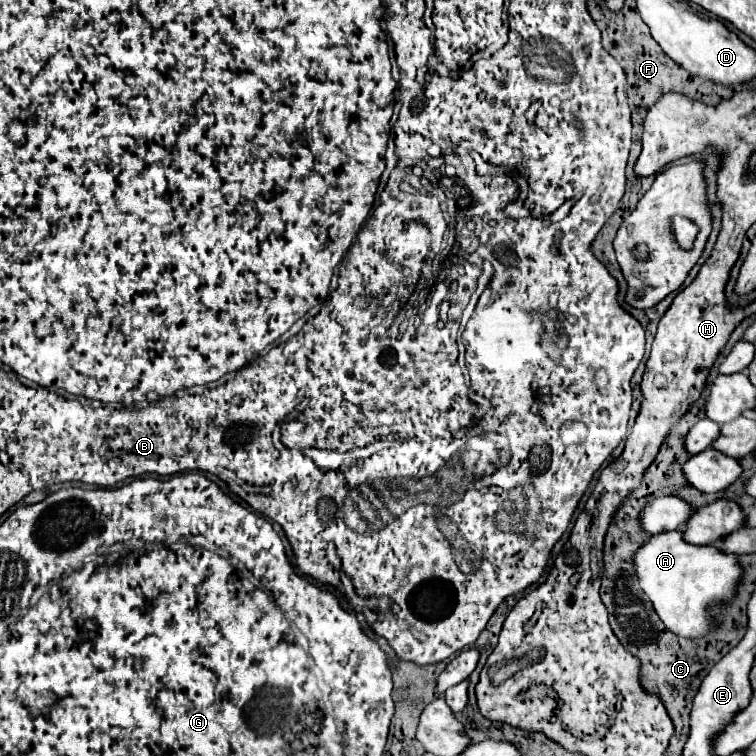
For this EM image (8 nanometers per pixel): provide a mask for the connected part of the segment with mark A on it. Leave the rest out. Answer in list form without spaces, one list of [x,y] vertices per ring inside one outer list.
[[[664,532],[652,536],[632,556],[636,578],[644,594],[654,604],[656,614],[678,636],[698,638],[710,632],[712,622],[706,616],[708,606],[730,600],[742,578],[738,558],[724,554],[714,546],[694,546],[682,540],[680,532]]]

